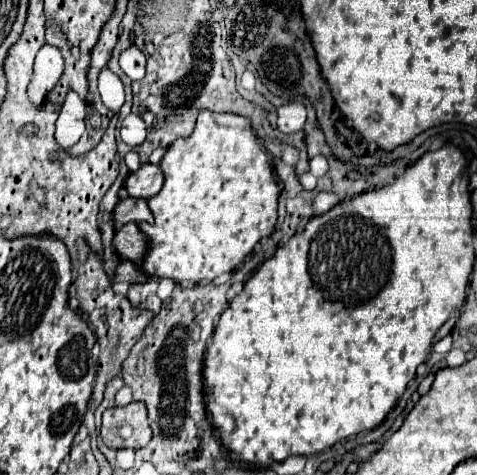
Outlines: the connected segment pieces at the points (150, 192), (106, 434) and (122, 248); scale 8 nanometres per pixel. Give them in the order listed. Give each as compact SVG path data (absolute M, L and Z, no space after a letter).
M145 163L141 165L141 169L137 169L135 173L129 173L129 177L125 179L125 189L131 197L137 199L151 199L153 195L157 195L163 187L163 173L159 169L159 165L151 165Z
M133 401L125 407L111 407L103 413L101 439L111 449L141 449L151 441L151 437L147 409L141 401Z
M127 223L125 227L119 227L113 237L115 251L129 259L129 261L143 261L145 253L149 251L149 239L135 223Z

